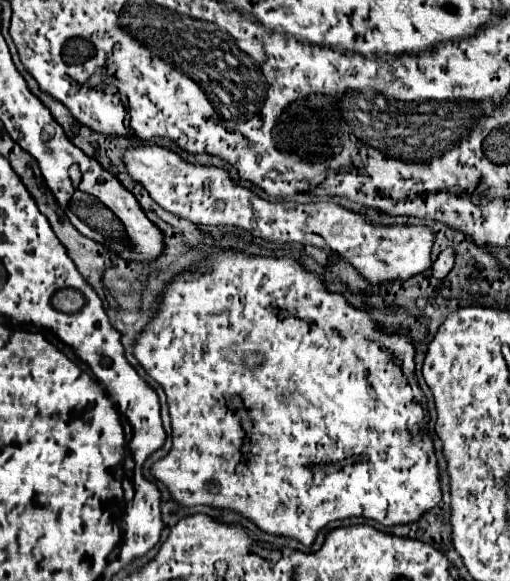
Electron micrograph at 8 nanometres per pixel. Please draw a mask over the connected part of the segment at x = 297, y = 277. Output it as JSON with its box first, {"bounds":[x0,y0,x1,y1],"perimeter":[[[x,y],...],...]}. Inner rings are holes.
{"bounds":[135,252,441,546],"perimeter":[[[223,252],[213,258],[209,266],[201,266],[193,272],[183,272],[181,276],[173,278],[173,282],[165,288],[157,318],[143,330],[139,336],[135,350],[135,358],[145,368],[145,372],[163,386],[169,402],[171,426],[173,426],[173,448],[169,456],[161,458],[151,466],[151,472],[157,480],[161,480],[171,496],[183,506],[197,506],[209,504],[213,508],[231,508],[245,514],[253,520],[261,530],[269,534],[291,536],[305,546],[311,546],[315,534],[333,520],[351,518],[351,516],[365,516],[377,520],[385,526],[395,524],[409,524],[421,518],[427,510],[439,504],[441,490],[439,490],[439,476],[437,476],[437,460],[433,452],[433,444],[425,430],[425,416],[421,406],[413,400],[413,388],[409,376],[415,376],[415,348],[407,334],[385,334],[377,328],[371,316],[365,310],[357,310],[345,302],[339,294],[329,294],[321,280],[315,274],[305,272],[299,262],[291,258],[259,258],[259,256],[243,256],[241,252]],[[235,394],[243,396],[247,408],[251,410],[253,418],[252,435],[246,433],[241,426],[241,418],[235,410],[227,404],[227,396]],[[250,439],[251,445],[247,456],[243,455],[243,440]]]}

